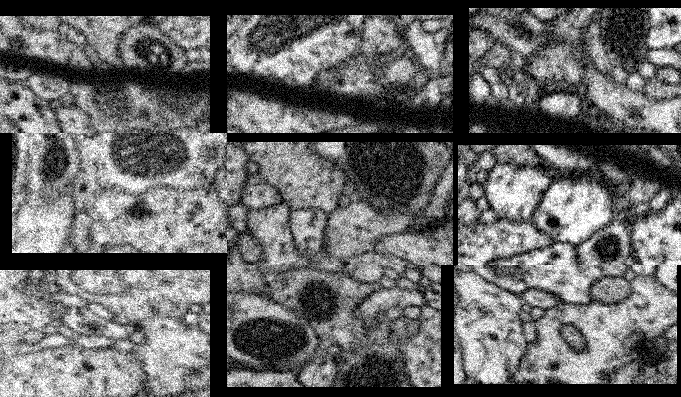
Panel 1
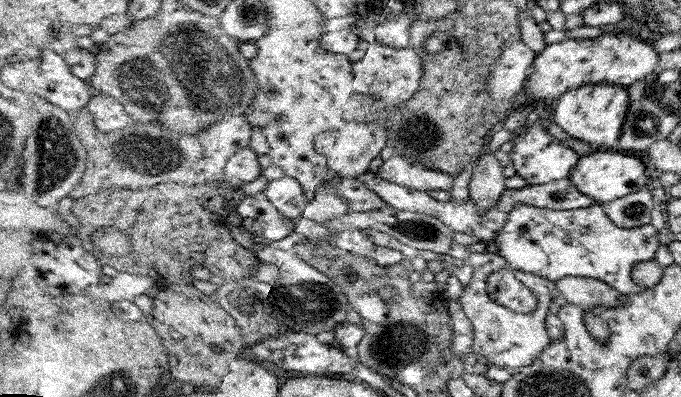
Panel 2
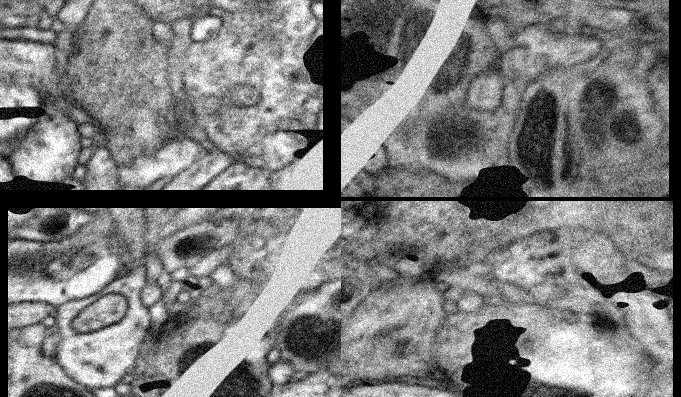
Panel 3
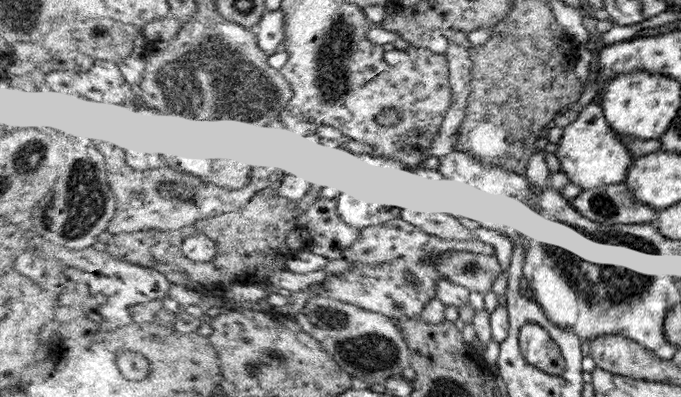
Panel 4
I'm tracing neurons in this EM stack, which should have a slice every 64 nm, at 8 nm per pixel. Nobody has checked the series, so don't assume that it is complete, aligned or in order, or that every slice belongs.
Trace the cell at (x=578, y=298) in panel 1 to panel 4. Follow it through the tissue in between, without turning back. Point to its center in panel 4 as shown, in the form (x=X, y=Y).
(x=575, y=278)

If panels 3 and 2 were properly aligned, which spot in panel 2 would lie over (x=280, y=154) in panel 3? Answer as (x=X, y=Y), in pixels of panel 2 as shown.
(x=289, y=201)

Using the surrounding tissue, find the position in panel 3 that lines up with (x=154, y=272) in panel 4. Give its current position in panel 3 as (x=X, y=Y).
(x=497, y=250)

